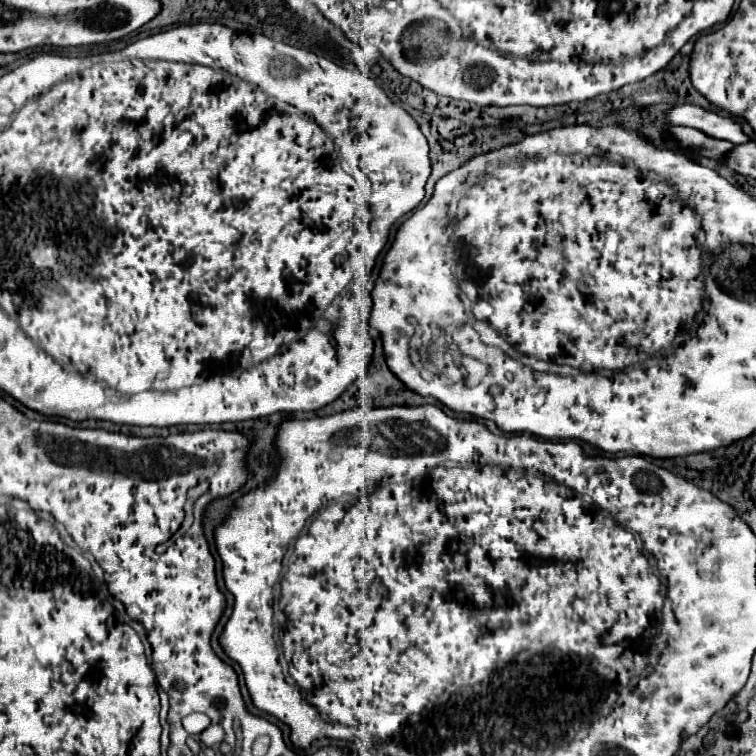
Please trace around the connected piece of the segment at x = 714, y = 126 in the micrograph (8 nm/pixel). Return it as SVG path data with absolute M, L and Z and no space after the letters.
M676 105L674 109L668 111L668 123L700 129L716 139L732 141L734 145L750 141L750 137L742 131L742 125L738 121L734 121L732 117L722 117L714 111L696 105Z

